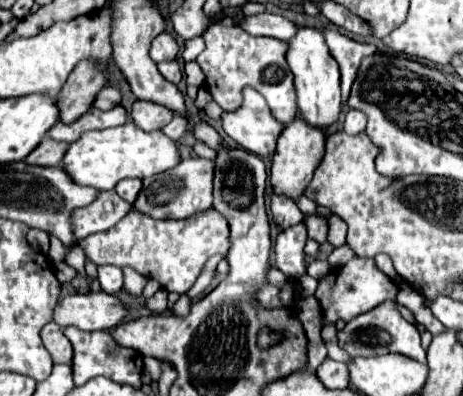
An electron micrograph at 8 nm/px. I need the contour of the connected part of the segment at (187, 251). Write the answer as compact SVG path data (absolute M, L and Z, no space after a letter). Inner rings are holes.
M213 207L187 219L153 219L131 209L113 229L89 235L79 245L95 265L133 267L143 277L161 283L165 291L177 293L187 293L193 287L211 255L219 253L225 257L231 249L229 225Z

